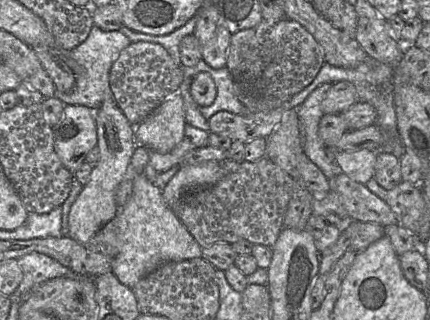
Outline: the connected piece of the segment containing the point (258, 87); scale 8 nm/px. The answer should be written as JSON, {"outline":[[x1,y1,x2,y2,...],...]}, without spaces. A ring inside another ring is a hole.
{"outline":[[284,18,276,23,262,20,256,27,232,34,226,67,236,85,238,99,241,95,258,95,285,103,313,80,324,62,322,50,308,30]]}

